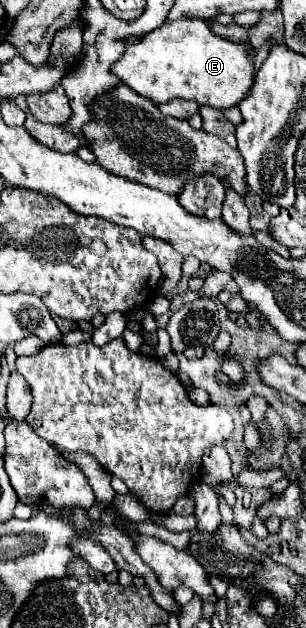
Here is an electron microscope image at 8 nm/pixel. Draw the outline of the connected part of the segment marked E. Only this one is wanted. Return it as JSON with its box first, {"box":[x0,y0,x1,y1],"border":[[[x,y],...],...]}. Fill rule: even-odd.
{"box":[111,18,253,110],"border":[[[183,18],[179,22],[165,22],[161,28],[145,34],[143,42],[127,46],[125,54],[111,66],[111,74],[133,88],[139,96],[145,96],[155,104],[183,98],[227,110],[231,106],[237,106],[253,86],[253,58],[247,56],[245,48],[247,46],[243,44],[229,42],[221,36],[211,34],[211,28],[205,22],[191,22],[191,18]]]}

